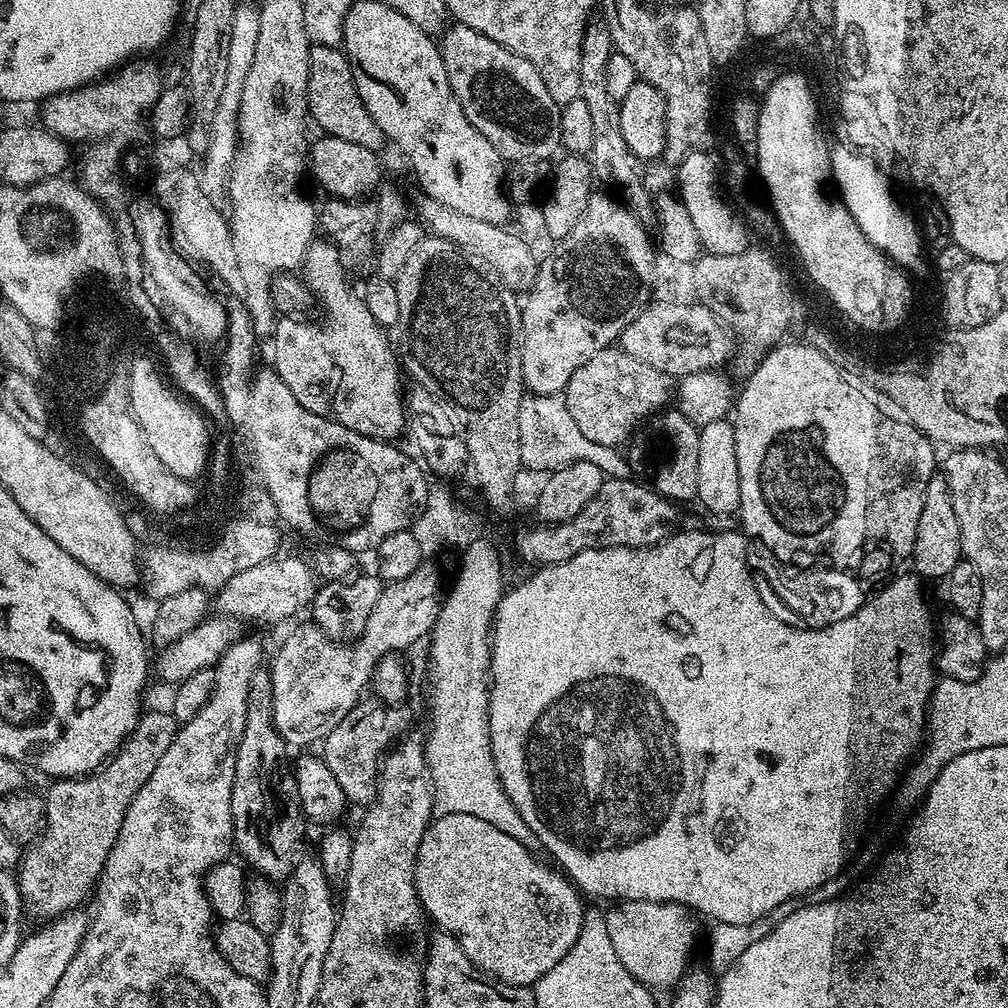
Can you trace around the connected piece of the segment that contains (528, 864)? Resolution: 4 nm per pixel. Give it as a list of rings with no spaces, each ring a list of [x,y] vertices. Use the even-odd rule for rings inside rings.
[[[446,814],[439,823],[433,822],[428,825],[424,832],[424,840],[418,846],[418,858],[416,859],[415,882],[416,892],[420,899],[423,911],[430,914],[431,918],[438,924],[436,925],[441,931],[448,932],[458,942],[458,946],[466,954],[466,958],[470,958],[470,962],[481,972],[495,976],[496,979],[506,982],[507,984],[523,984],[525,986],[535,985],[537,980],[541,980],[550,970],[554,970],[554,966],[558,966],[558,962],[562,962],[562,958],[566,958],[566,954],[574,946],[574,942],[578,942],[578,934],[584,925],[584,917],[586,915],[585,901],[582,899],[581,893],[575,884],[566,876],[562,875],[555,867],[547,868],[540,860],[532,857],[533,849],[526,847],[520,841],[512,838],[512,836],[502,832],[502,830],[492,826],[485,820],[475,818],[470,814]],[[492,944],[496,944],[496,952],[488,952],[492,948]]]

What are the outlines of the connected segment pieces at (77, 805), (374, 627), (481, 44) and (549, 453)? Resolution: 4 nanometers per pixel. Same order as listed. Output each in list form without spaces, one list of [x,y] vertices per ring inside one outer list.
[[[145,711],[119,751],[99,770],[79,778],[60,778],[49,783],[52,785],[49,786],[48,796],[44,800],[44,831],[40,839],[23,853],[22,863],[18,868],[20,895],[27,911],[29,908],[36,916],[57,918],[79,909],[80,903],[87,896],[89,899],[94,882],[99,881],[104,863],[118,838],[118,832],[122,830],[122,822],[132,800],[142,790],[146,778],[154,774],[154,766],[158,766],[164,752],[170,750],[177,731],[178,725],[171,712]]]
[[[402,578],[400,581],[385,583],[378,594],[378,602],[366,622],[360,640],[351,648],[348,644],[335,644],[333,637],[315,623],[309,622],[300,628],[280,648],[280,657],[270,664],[272,673],[272,709],[276,719],[276,728],[280,737],[289,746],[295,744],[312,744],[323,741],[337,728],[348,715],[361,703],[360,696],[373,683],[373,676],[380,661],[393,654],[400,654],[403,648],[411,646],[415,640],[429,635],[436,616],[440,613],[441,601],[434,604],[420,604],[420,596],[412,596],[412,580]]]
[[[459,22],[443,33],[442,55],[450,86],[466,118],[501,158],[508,162],[551,161],[557,155],[555,152],[561,147],[561,109],[550,98],[538,70],[526,58]]]
[[[532,396],[525,399],[520,405],[518,430],[522,465],[527,471],[529,468],[532,472],[551,474],[579,460],[589,459],[594,452],[590,438],[582,438],[582,430],[578,430],[574,418],[570,418],[570,410],[560,396]]]

